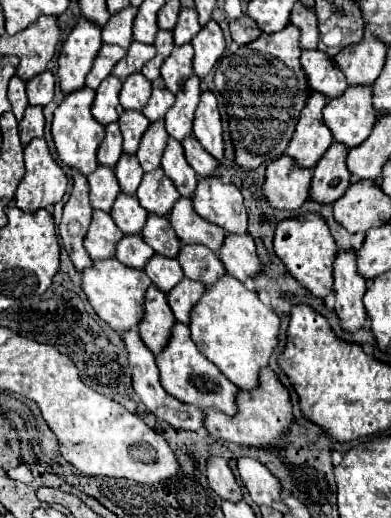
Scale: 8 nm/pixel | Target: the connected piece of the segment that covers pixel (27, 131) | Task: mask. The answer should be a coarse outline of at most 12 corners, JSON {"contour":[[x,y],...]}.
{"contour":[[27,106],[19,122],[21,144],[43,136],[43,108]]}

